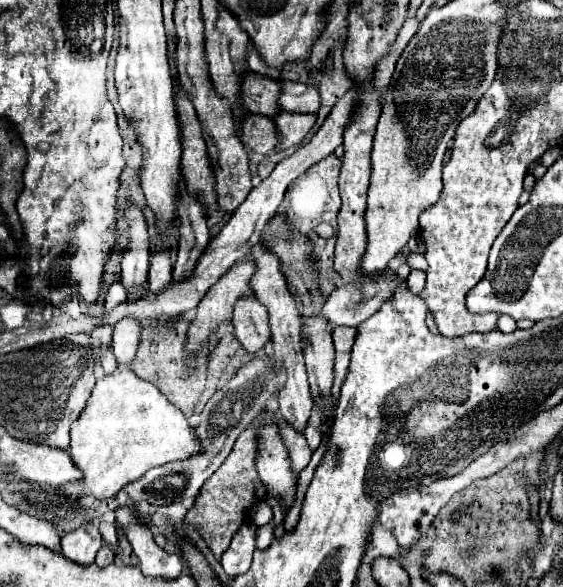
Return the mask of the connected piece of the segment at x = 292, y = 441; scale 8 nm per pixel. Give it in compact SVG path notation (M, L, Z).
M287 421L279 423L279 433L281 433L283 443L287 445L287 455L289 455L289 461L291 461L291 471L295 475L299 475L309 465L313 449L309 447L305 435L295 431Z

